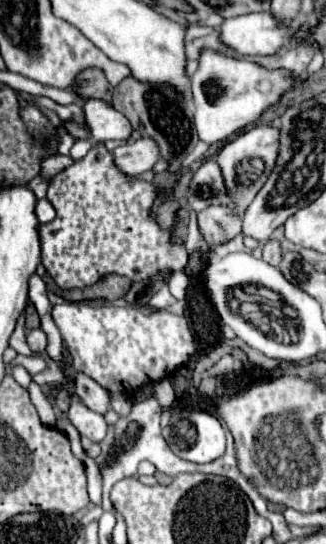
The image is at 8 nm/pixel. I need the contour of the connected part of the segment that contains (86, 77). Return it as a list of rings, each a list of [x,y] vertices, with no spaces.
[[[83,69],[79,77],[75,77],[73,91],[83,99],[103,99],[111,101],[111,85],[105,79],[101,69]]]

